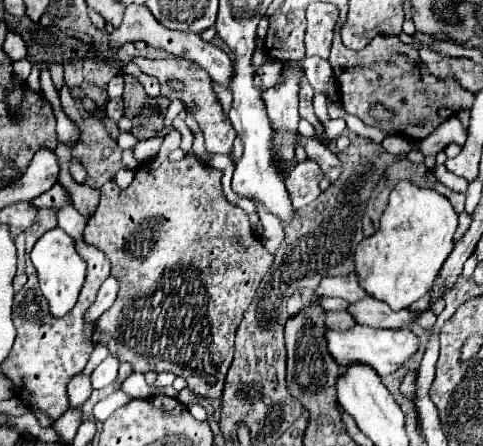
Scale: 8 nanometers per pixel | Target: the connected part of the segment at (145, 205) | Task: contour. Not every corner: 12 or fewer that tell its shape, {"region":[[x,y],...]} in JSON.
{"region":[[222,171],[100,187],[84,241],[120,289],[96,321],[136,373],[220,399],[272,265]]}

